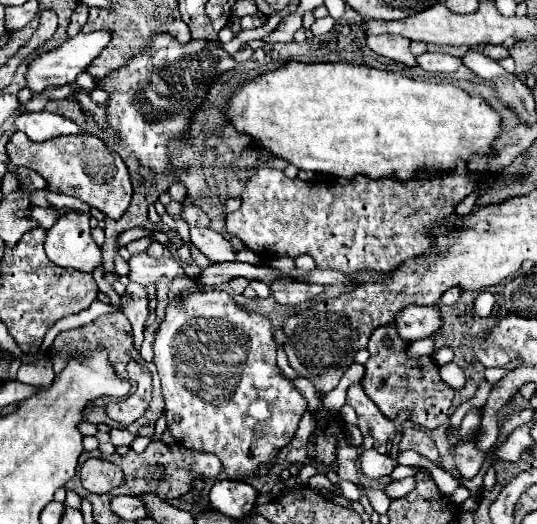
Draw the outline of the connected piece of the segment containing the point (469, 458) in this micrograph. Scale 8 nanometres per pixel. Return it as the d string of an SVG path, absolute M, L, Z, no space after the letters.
M463 440L461 444L457 444L455 466L461 472L461 478L473 478L483 466L483 456L485 454L475 448L475 440Z

